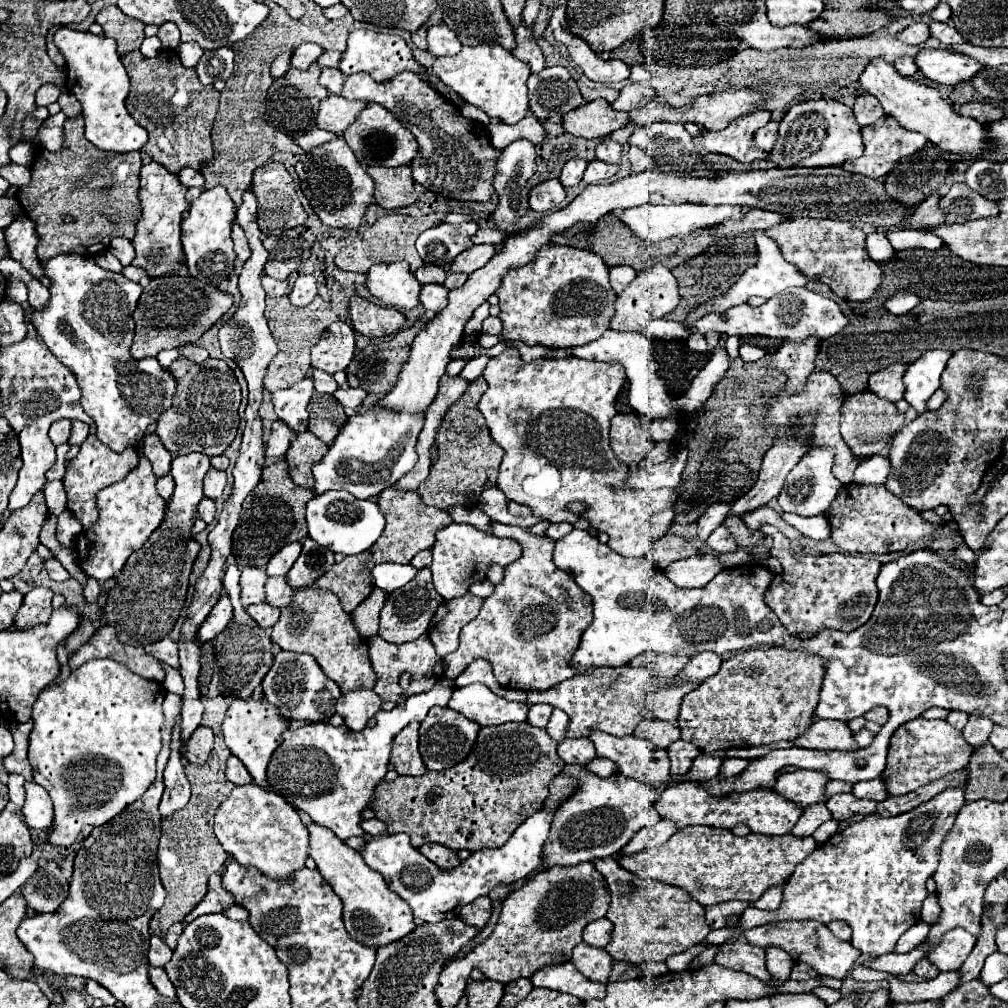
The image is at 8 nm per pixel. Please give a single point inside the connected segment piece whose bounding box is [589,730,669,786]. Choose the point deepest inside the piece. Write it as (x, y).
(637, 758)

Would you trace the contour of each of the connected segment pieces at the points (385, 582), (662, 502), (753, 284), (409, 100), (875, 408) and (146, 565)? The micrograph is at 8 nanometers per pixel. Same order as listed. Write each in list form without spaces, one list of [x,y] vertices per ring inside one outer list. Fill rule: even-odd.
[[[377,564],[373,568],[373,580],[375,586],[385,592],[385,596],[393,594],[401,586],[405,586],[409,580],[413,580],[417,570],[411,564]]]
[[[505,348],[505,350],[503,350],[503,352],[501,352],[501,354],[499,354],[499,356],[497,356],[497,358],[491,358],[491,362],[489,362],[489,364],[487,364],[487,366],[485,366],[485,370],[483,370],[483,378],[485,378],[485,380],[487,380],[487,384],[489,384],[489,388],[487,388],[487,392],[485,392],[485,394],[483,394],[483,396],[481,396],[481,400],[479,400],[479,410],[481,410],[481,412],[483,412],[483,418],[485,418],[485,422],[487,422],[487,428],[489,428],[489,432],[491,432],[491,438],[493,438],[493,440],[495,440],[495,444],[497,444],[497,446],[501,446],[501,448],[503,448],[503,452],[505,452],[505,456],[503,456],[503,462],[501,462],[501,468],[499,468],[499,476],[497,476],[497,486],[499,486],[499,490],[503,490],[503,494],[505,494],[505,496],[507,496],[507,498],[509,498],[509,500],[513,500],[513,502],[519,502],[519,504],[527,504],[527,506],[529,506],[529,508],[531,508],[531,510],[533,510],[533,514],[535,514],[535,516],[543,516],[543,518],[547,518],[547,520],[549,520],[549,522],[569,522],[569,524],[573,524],[573,520],[577,520],[577,518],[579,518],[579,516],[583,516],[583,518],[587,518],[587,520],[589,520],[589,522],[591,522],[591,526],[593,526],[593,528],[595,528],[595,530],[599,530],[599,532],[607,532],[607,534],[609,534],[609,546],[611,546],[611,550],[615,550],[615,552],[619,552],[619,554],[621,554],[621,556],[647,556],[647,554],[649,554],[649,550],[651,550],[651,546],[653,546],[653,542],[655,542],[655,540],[653,540],[653,538],[651,538],[651,532],[649,532],[649,528],[647,528],[647,520],[649,520],[649,516],[651,516],[651,514],[653,514],[653,512],[657,512],[657,510],[665,510],[665,508],[669,508],[669,504],[671,504],[671,502],[673,502],[673,498],[675,498],[675,492],[673,492],[673,490],[669,490],[669,488],[661,488],[661,490],[655,490],[655,492],[643,492],[643,490],[625,490],[625,488],[623,488],[623,482],[625,482],[625,478],[627,478],[627,474],[629,474],[629,468],[627,468],[627,466],[623,466],[623,464],[621,464],[621,462],[619,462],[619,460],[617,460],[617,458],[615,458],[615,454],[613,454],[613,450],[611,450],[611,446],[609,446],[609,422],[611,422],[611,418],[613,418],[613,416],[615,416],[615,412],[617,412],[617,410],[615,410],[615,398],[617,398],[617,394],[619,394],[619,390],[621,390],[621,386],[623,386],[623,384],[625,384],[625,370],[623,370],[623,368],[621,368],[621,366],[619,366],[619,364],[607,364],[607,362],[595,362],[595,360],[581,360],[581,358],[561,358],[561,360],[549,360],[549,358],[539,358],[539,360],[533,360],[533,362],[529,362],[529,364],[525,364],[525,362],[523,362],[523,360],[521,360],[521,358],[519,358],[519,354],[517,354],[517,350],[513,350],[513,348]],[[549,462],[553,462],[553,464],[555,464],[555,466],[557,466],[557,468],[559,468],[559,472],[561,472],[561,474],[549,474]],[[569,502],[583,502],[583,504],[587,504],[587,510],[585,510],[585,512],[583,512],[583,514],[579,514],[579,516],[577,516],[577,514],[573,514],[573,512],[569,512],[569,510],[567,510],[567,504],[569,504]]]
[[[751,232],[755,236],[755,242],[757,242],[757,248],[759,248],[759,260],[761,260],[761,266],[752,266],[747,269],[747,272],[725,292],[725,296],[719,296],[719,298],[711,298],[699,306],[695,306],[693,312],[689,312],[687,320],[685,320],[685,326],[687,328],[693,328],[697,320],[701,320],[703,316],[707,314],[719,314],[719,312],[725,312],[733,306],[739,306],[739,304],[745,304],[747,298],[751,296],[761,296],[768,300],[773,294],[779,294],[781,290],[789,288],[789,286],[805,286],[809,282],[809,278],[795,266],[789,266],[789,262],[781,256],[781,250],[777,248],[777,244],[767,238],[765,234],[761,232]]]
[[[401,72],[387,82],[375,82],[369,74],[351,74],[345,78],[341,96],[347,100],[375,102],[387,108],[419,142],[417,158],[411,160],[413,180],[427,190],[453,200],[487,202],[495,192],[491,180],[501,150],[493,148],[487,130],[461,116],[459,108],[443,94],[425,84],[415,72]]]
[[[863,390],[847,396],[845,404],[841,406],[841,436],[847,442],[847,446],[853,450],[853,454],[875,456],[901,430],[903,420],[905,416],[895,408],[893,402],[881,400],[879,396],[873,396],[869,390]]]
[[[199,452],[173,458],[171,476],[175,480],[175,492],[167,506],[165,520],[151,534],[145,546],[129,556],[117,576],[119,584],[109,590],[101,618],[119,628],[119,638],[123,638],[125,644],[147,646],[149,642],[157,642],[171,632],[175,620],[179,618],[185,604],[191,566],[199,554],[199,544],[191,538],[191,520],[197,514],[199,500],[203,498],[203,476],[209,468],[209,458]],[[119,622],[125,622],[125,626]]]

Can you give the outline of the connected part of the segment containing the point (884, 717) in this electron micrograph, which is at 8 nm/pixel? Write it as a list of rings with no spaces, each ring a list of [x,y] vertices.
[[[877,706],[877,708],[869,710],[863,718],[865,718],[865,720],[871,720],[871,722],[877,722],[877,724],[881,724],[881,726],[883,726],[883,724],[889,720],[889,714],[887,714],[887,708]]]

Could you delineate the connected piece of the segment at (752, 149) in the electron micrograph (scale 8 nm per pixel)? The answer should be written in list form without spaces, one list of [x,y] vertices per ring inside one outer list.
[[[755,112],[745,116],[723,130],[705,130],[697,136],[701,154],[725,154],[741,164],[753,164],[759,160],[767,160],[769,154],[761,152],[753,136],[759,128],[763,128],[771,120],[771,112]]]

